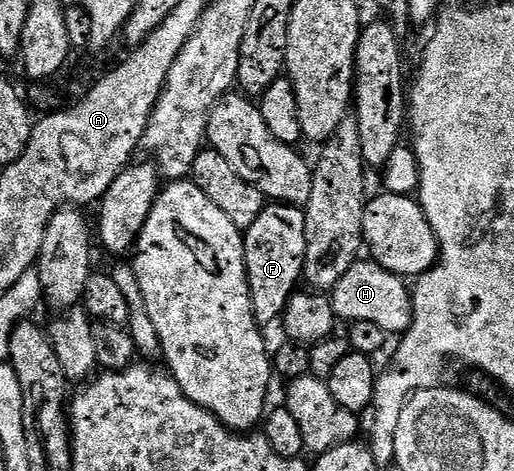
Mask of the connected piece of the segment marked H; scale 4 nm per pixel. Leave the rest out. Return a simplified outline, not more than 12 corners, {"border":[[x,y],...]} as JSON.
{"border":[[360,259],[330,290],[341,322],[412,327],[405,278]]}

